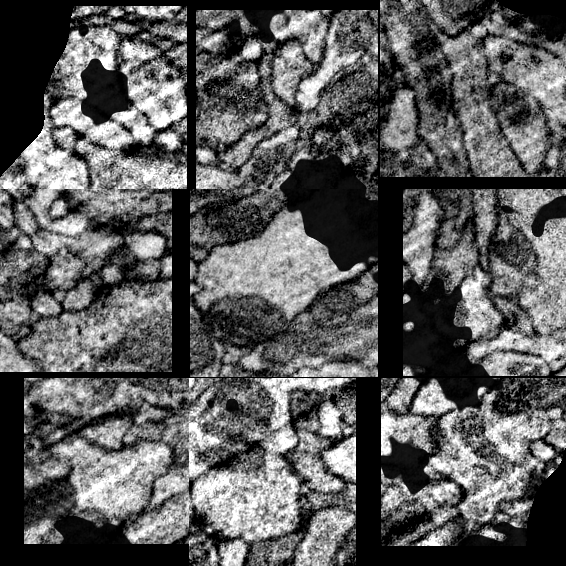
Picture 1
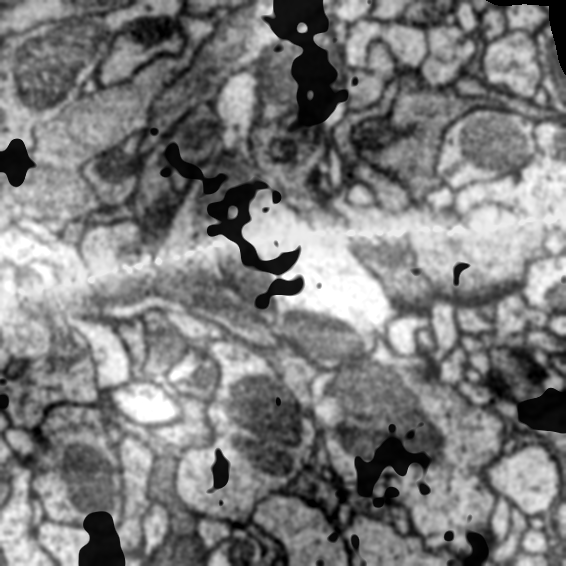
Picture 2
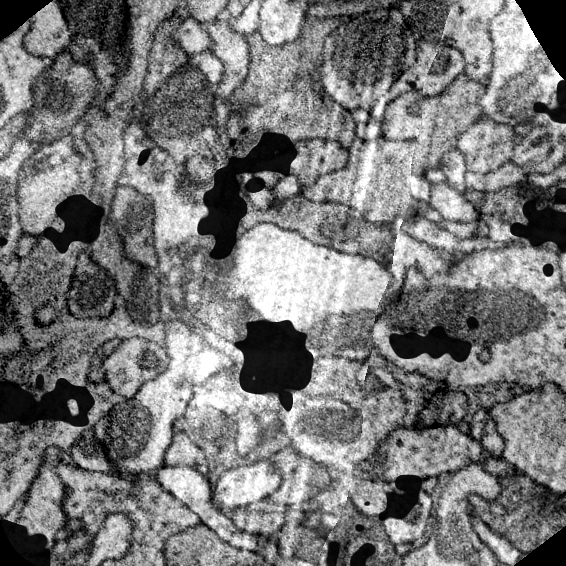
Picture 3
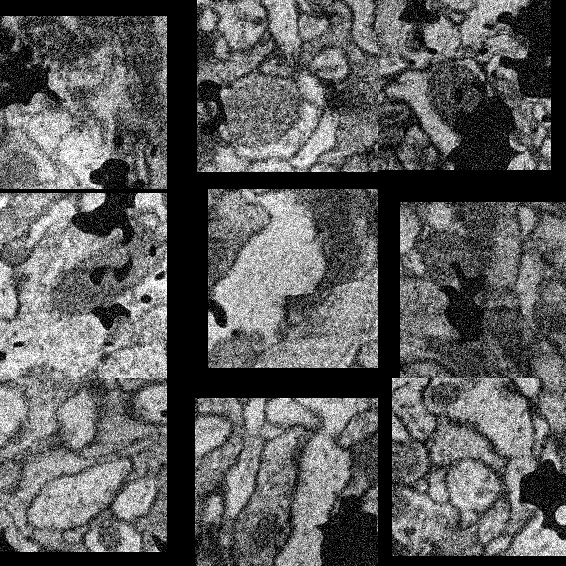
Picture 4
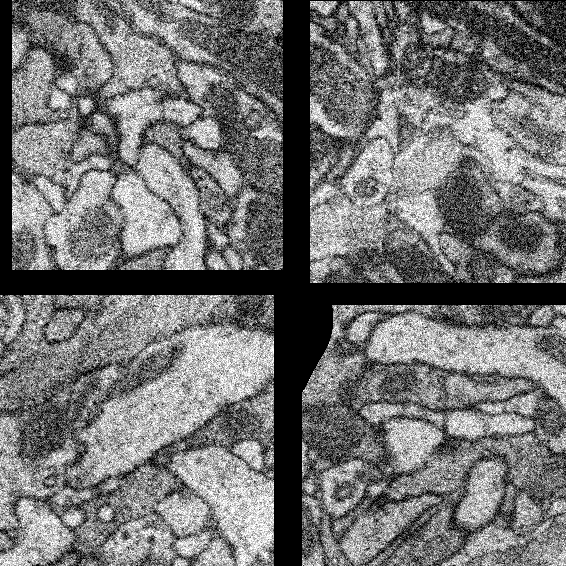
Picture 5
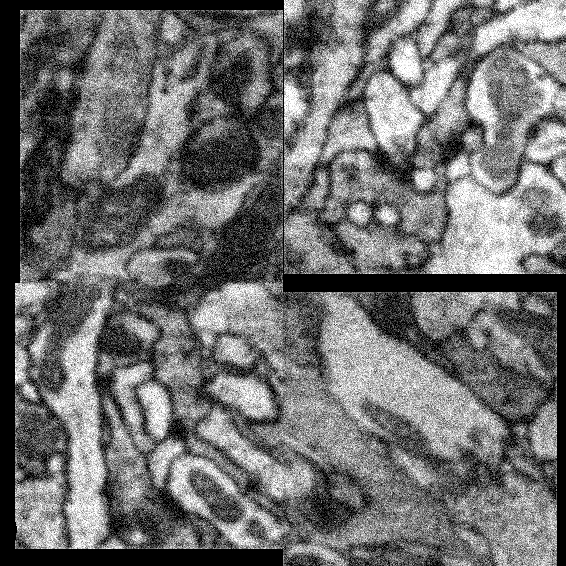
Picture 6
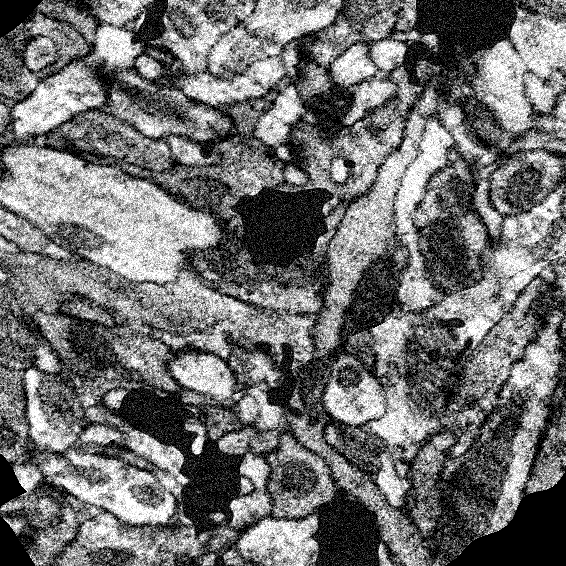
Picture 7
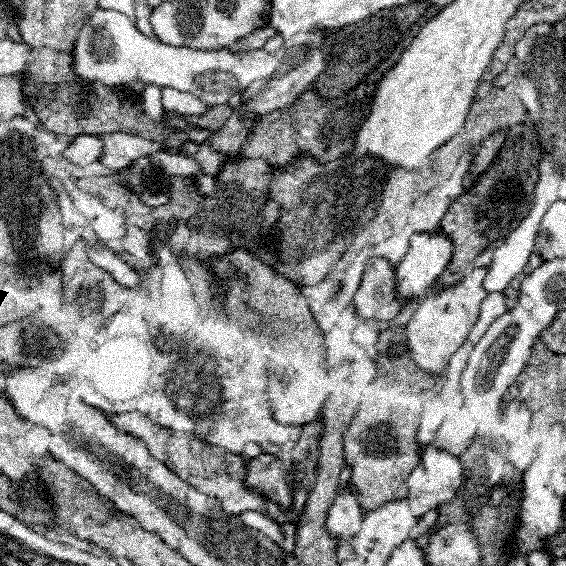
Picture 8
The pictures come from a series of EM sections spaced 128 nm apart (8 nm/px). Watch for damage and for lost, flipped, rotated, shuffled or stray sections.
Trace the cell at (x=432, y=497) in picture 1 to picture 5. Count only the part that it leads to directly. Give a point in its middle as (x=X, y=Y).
(x=438, y=390)

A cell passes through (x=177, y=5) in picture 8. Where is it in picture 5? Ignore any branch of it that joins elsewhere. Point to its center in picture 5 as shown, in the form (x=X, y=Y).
(x=266, y=525)

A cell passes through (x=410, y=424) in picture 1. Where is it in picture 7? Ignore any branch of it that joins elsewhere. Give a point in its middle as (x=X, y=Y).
(x=212, y=378)

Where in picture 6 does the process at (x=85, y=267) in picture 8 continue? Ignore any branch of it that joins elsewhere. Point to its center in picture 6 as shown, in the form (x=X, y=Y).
(x=274, y=126)

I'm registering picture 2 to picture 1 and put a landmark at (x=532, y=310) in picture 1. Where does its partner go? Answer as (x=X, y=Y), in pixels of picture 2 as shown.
(x=54, y=216)

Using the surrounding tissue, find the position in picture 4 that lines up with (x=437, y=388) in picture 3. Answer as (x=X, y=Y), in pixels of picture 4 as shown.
(x=15, y=463)

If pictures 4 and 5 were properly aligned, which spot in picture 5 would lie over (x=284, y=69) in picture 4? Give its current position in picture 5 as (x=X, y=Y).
(x=142, y=217)

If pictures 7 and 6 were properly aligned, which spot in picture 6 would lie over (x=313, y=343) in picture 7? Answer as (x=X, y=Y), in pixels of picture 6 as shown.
(x=234, y=294)

